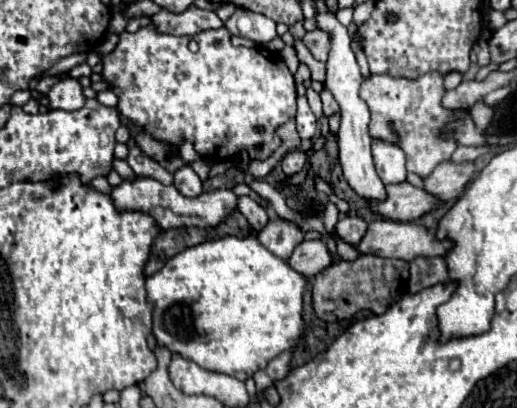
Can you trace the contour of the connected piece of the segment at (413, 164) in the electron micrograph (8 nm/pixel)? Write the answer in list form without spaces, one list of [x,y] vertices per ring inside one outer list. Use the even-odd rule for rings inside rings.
[[[372,74],[368,80],[362,82],[360,96],[366,100],[372,112],[370,136],[396,142],[406,154],[408,172],[426,178],[440,162],[450,160],[450,154],[454,152],[456,144],[452,140],[440,138],[440,130],[452,118],[454,112],[440,106],[440,100],[444,96],[440,74],[424,74],[424,78],[416,78],[416,80]],[[394,130],[398,138],[394,136]]]

